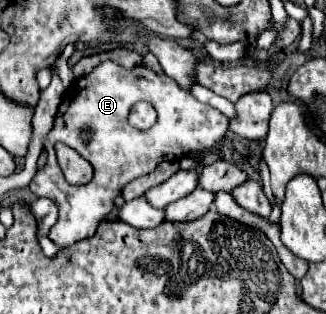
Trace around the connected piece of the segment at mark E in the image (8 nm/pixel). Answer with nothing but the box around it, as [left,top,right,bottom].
[29,60,229,248]

